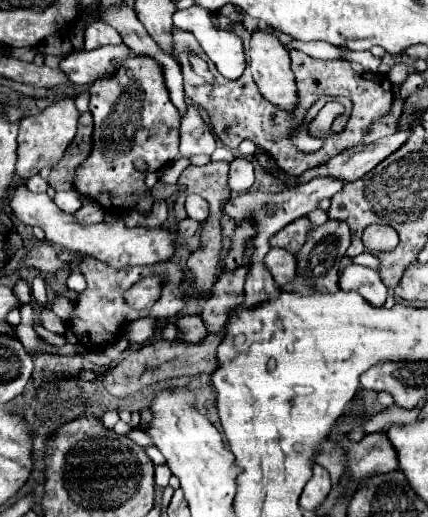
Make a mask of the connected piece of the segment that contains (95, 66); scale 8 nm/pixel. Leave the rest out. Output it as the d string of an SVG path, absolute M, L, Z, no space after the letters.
M125 44L119 46L103 46L95 50L81 50L67 54L59 68L65 72L69 82L73 84L91 84L97 78L103 78L107 74L115 72L113 62L123 62L129 56L129 48Z

